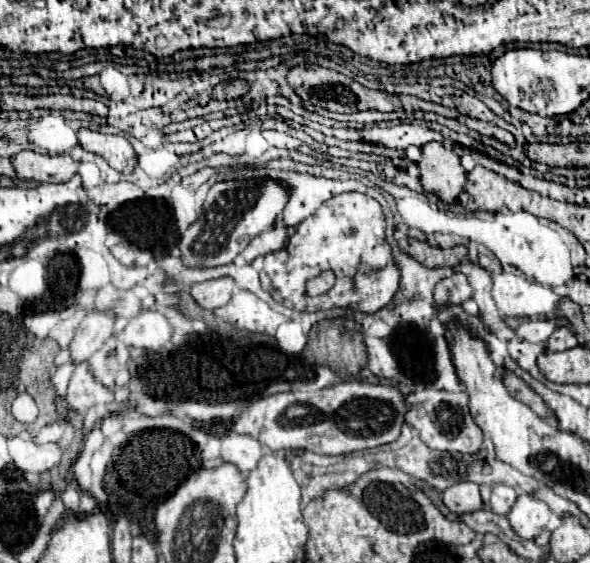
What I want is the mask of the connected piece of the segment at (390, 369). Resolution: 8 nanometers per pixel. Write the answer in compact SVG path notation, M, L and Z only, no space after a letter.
M365 337L365 347L367 347L367 357L369 357L369 369L381 377L381 379L393 379L397 371L397 361L387 345L385 339L377 337Z

